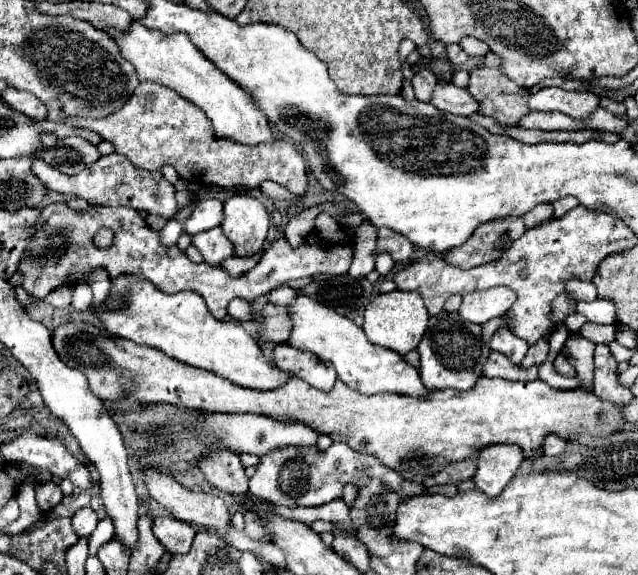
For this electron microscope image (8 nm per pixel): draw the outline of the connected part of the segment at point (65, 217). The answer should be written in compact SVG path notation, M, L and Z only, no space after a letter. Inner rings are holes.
M56 202L42 210L40 224L34 228L32 242L20 258L18 272L24 274L22 288L36 298L44 298L50 290L62 286L66 278L72 278L74 282L88 282L90 274L98 268L104 268L110 280L122 274L140 274L164 294L176 294L182 290L200 294L212 316L224 320L224 316L228 314L228 302L232 298L256 300L258 296L270 294L270 290L274 290L276 286L282 286L296 278L316 274L346 274L350 262L350 244L326 244L322 240L314 240L302 242L298 248L290 248L288 240L274 240L270 250L262 254L260 262L252 270L234 278L220 266L212 266L208 262L190 262L188 256L178 250L178 246L164 246L158 232L154 232L146 224L146 220L132 208L90 206L78 212L64 202ZM100 228L110 228L114 232L114 242L106 250L100 250L94 244L94 234Z

